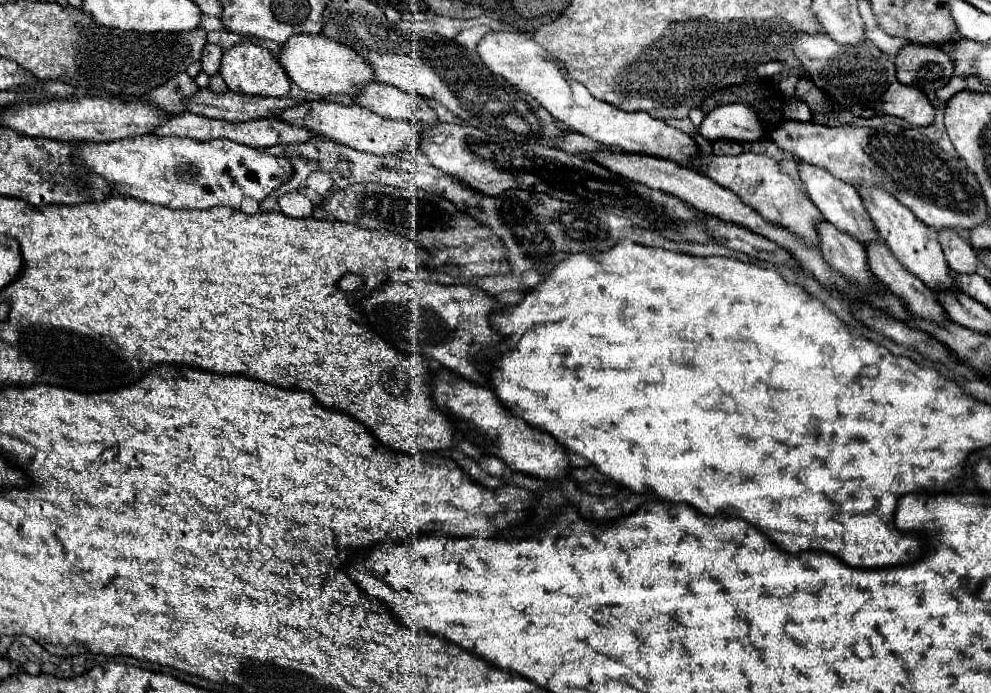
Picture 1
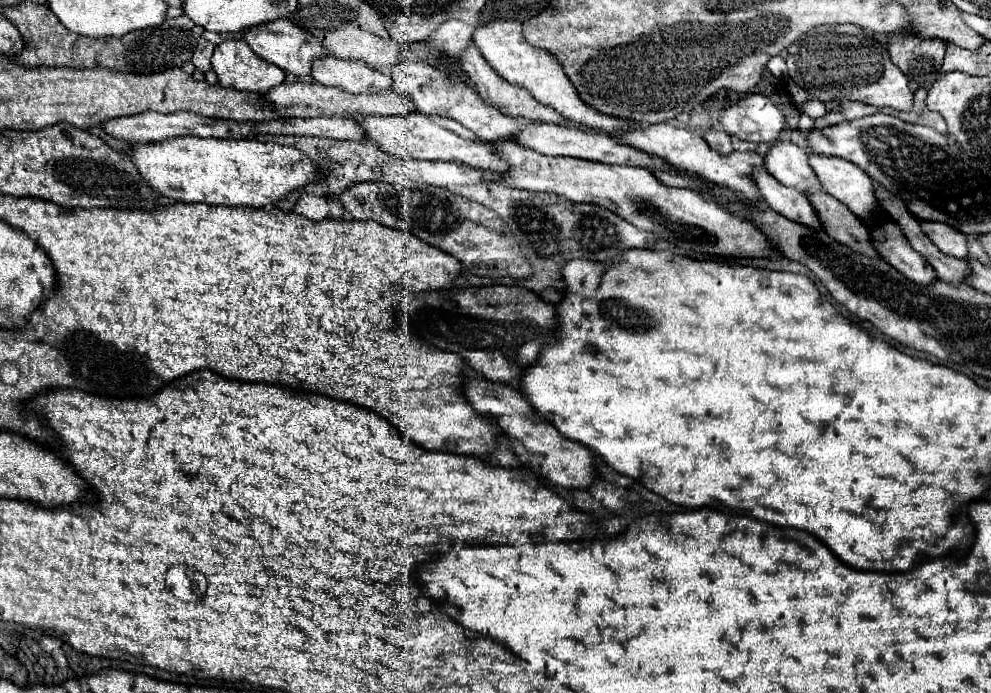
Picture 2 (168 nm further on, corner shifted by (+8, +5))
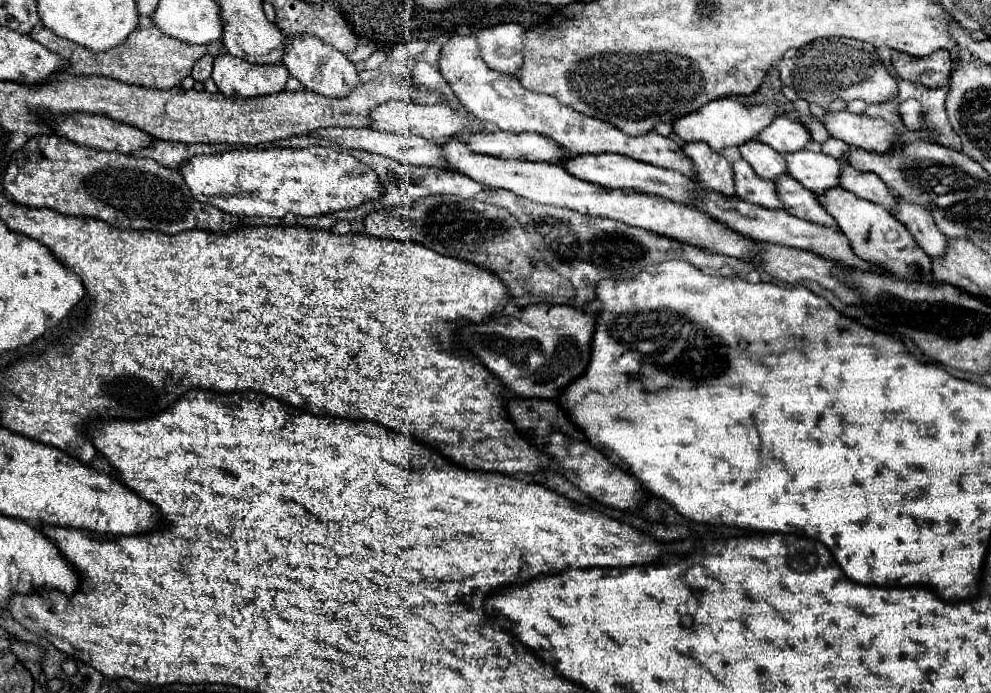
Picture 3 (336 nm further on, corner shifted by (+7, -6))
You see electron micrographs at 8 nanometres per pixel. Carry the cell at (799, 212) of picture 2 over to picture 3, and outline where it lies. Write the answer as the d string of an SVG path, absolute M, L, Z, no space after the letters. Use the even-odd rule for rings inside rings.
M745 159L735 161L733 165L733 177L735 177L735 191L737 197L767 209L779 209L779 197L775 195L775 183L769 179L759 179L755 171L751 171L751 165Z

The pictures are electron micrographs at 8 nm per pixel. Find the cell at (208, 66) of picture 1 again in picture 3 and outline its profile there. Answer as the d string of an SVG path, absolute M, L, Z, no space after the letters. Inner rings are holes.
M205 55L201 57L195 65L193 65L193 71L191 71L191 77L195 81L207 81L211 77L211 69L213 69L213 57L211 55Z

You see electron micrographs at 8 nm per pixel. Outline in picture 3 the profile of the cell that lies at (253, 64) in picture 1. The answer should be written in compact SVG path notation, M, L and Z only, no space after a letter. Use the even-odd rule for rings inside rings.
M229 53L215 57L211 79L227 97L261 97L285 89L289 71L281 63L251 65Z

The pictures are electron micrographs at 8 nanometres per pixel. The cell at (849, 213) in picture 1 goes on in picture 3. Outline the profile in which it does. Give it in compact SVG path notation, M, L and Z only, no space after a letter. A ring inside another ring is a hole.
M747 141L739 145L741 157L753 167L753 171L763 179L775 179L779 175L785 175L783 155L779 155L775 149L767 147L761 141Z

